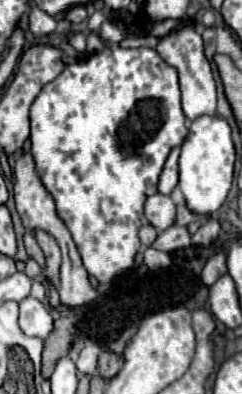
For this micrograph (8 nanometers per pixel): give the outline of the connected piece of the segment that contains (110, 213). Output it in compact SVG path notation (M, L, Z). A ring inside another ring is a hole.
M105 46L101 52L93 54L91 58L75 62L75 64L69 64L53 82L45 84L43 90L39 92L39 96L33 100L33 104L29 108L29 118L31 118L31 136L29 136L29 140L31 140L31 156L35 160L37 176L41 178L41 184L45 186L45 190L51 194L51 198L55 202L57 216L65 222L67 230L71 232L87 272L91 276L95 276L101 284L103 282L111 282L119 274L123 274L123 272L133 268L135 254L141 248L137 232L139 232L141 222L143 222L143 204L145 204L145 200L149 196L153 196L157 192L157 180L159 180L161 168L163 168L171 148L173 146L181 146L185 136L187 136L185 116L183 116L183 110L181 110L181 92L179 92L179 82L177 82L177 70L173 66L169 66L157 54L157 50L153 50L153 48Z

